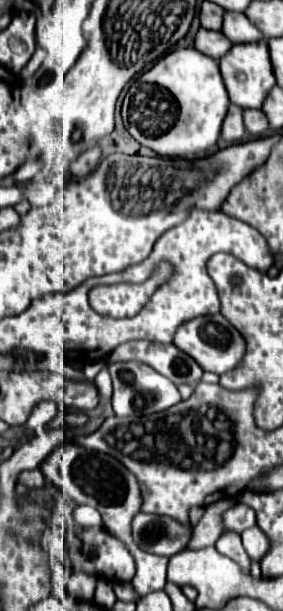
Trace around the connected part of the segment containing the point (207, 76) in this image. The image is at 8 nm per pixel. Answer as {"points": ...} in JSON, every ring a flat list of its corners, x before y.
{"points":[[176,48,130,84,122,102,122,122,136,142,152,148,158,156,196,154,208,150,220,138,220,128,228,112,228,104,230,100,220,76,218,62,198,52,196,48]]}

